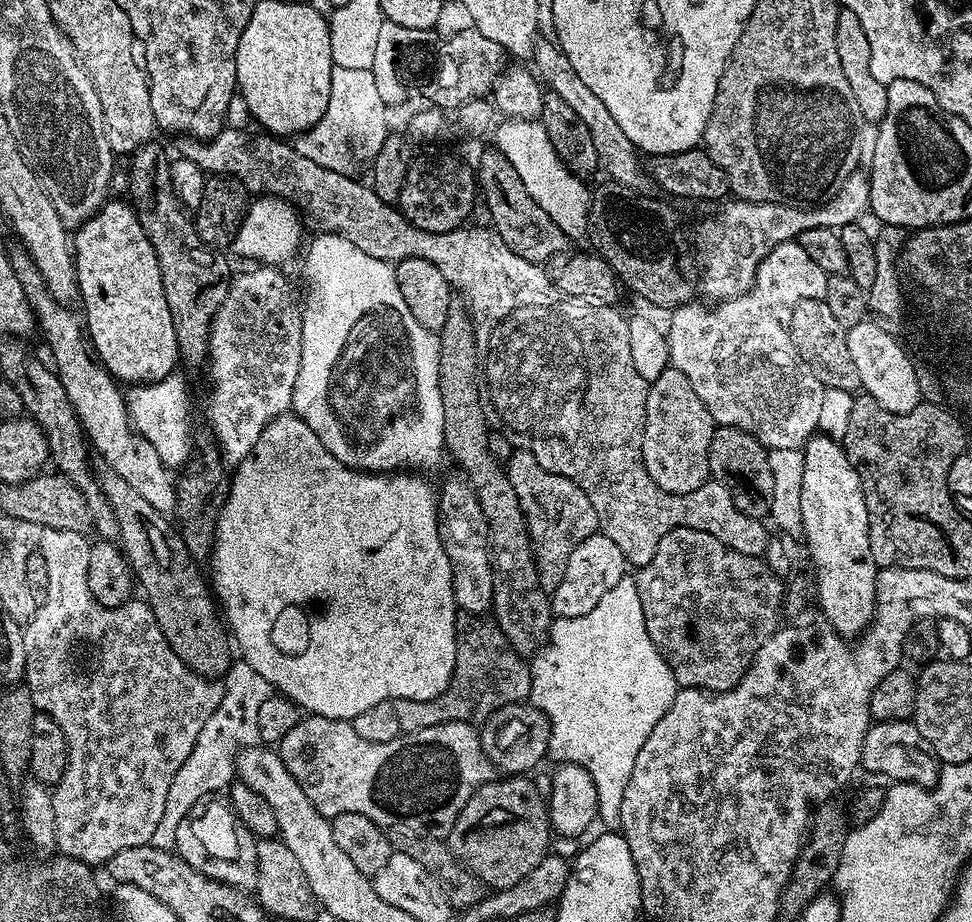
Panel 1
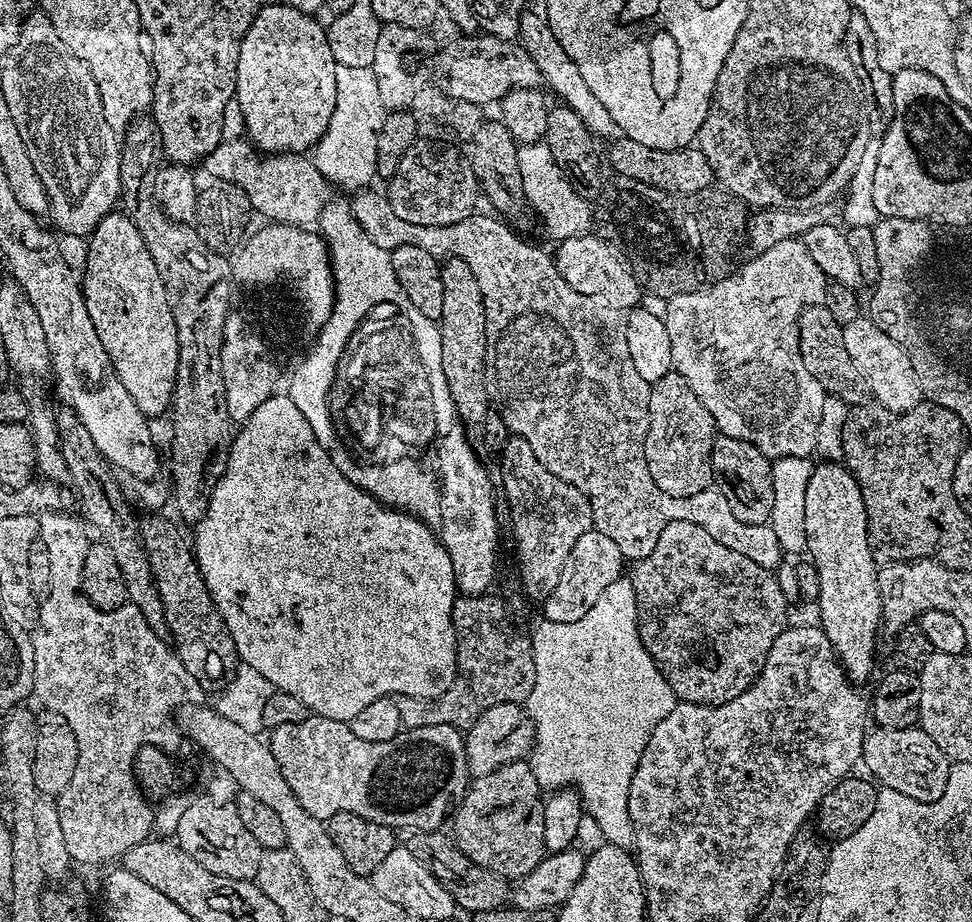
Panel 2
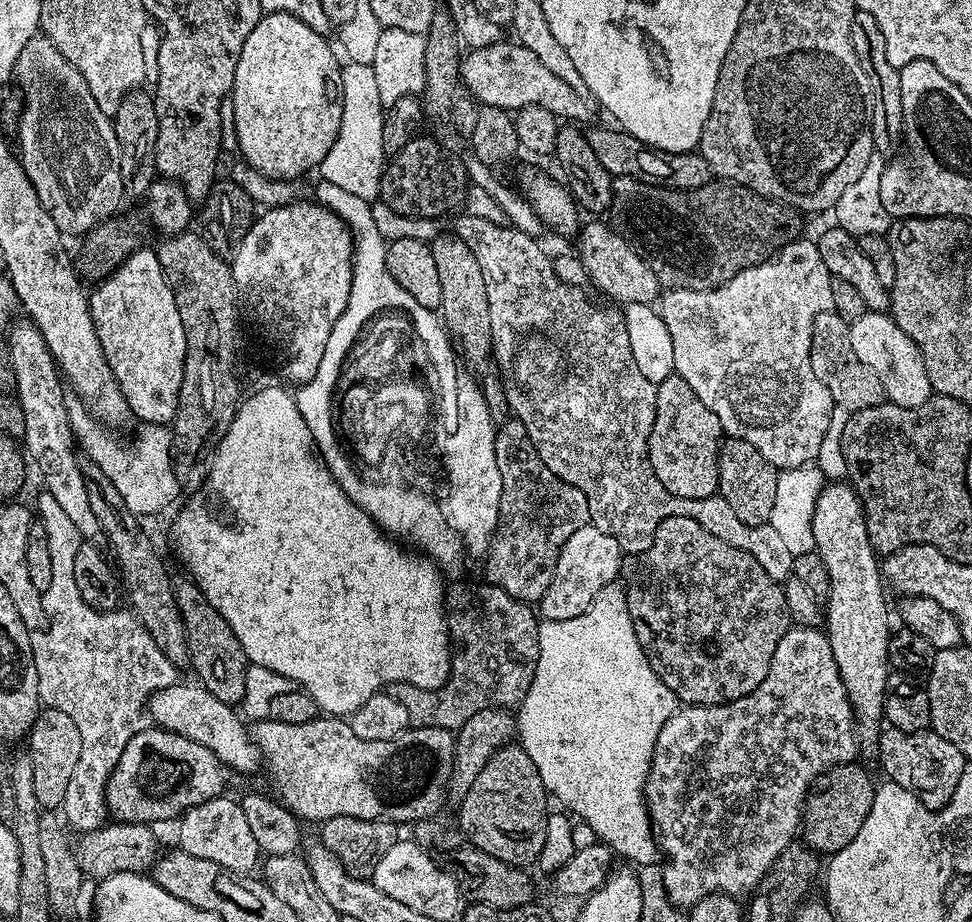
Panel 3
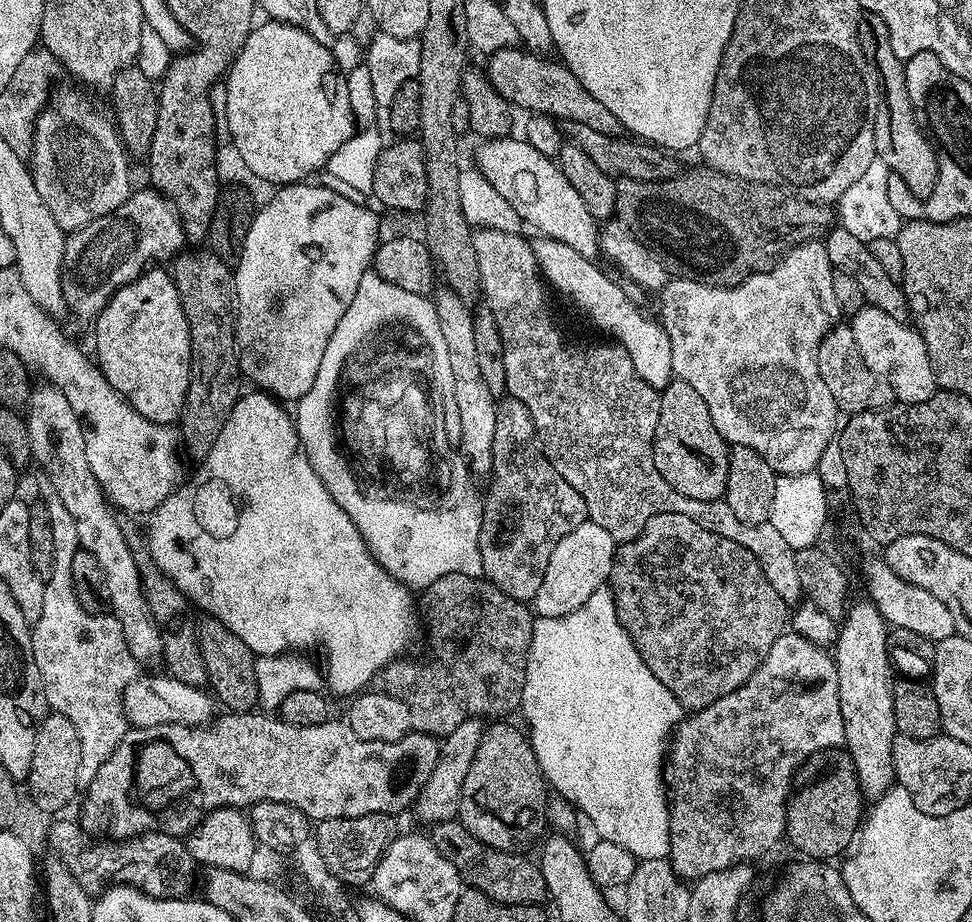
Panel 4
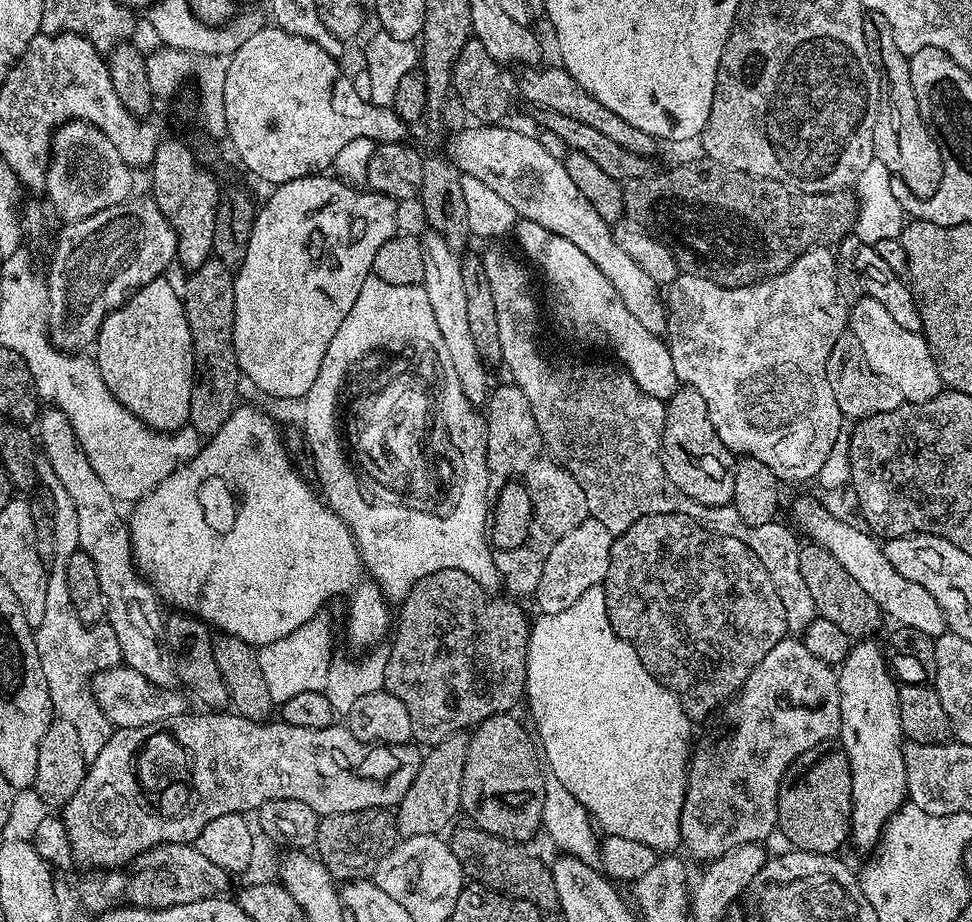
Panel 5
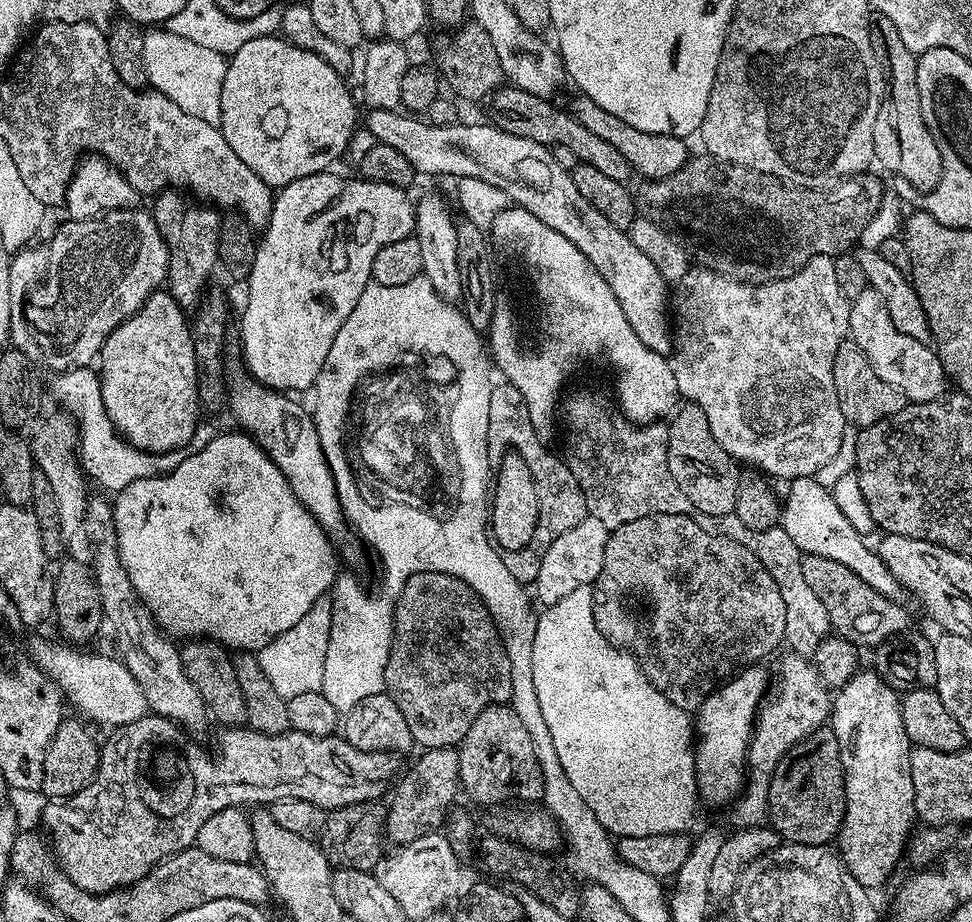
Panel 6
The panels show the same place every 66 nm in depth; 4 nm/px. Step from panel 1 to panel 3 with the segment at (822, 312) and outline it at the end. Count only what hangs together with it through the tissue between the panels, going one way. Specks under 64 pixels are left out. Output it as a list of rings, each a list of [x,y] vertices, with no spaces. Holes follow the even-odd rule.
[[[823,312],[814,318],[814,330],[810,338],[810,366],[818,382],[830,390],[833,405],[837,408],[845,408],[851,414],[885,403],[882,382],[878,382],[878,378],[861,362],[858,354],[854,354],[854,346],[850,346],[849,321],[842,319],[836,312]]]

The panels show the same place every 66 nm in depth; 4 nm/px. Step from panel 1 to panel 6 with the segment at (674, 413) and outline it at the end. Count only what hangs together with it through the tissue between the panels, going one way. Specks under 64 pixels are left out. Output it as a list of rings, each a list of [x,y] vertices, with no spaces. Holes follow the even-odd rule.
[[[685,403],[683,407],[671,417],[668,424],[670,474],[674,482],[678,482],[678,490],[690,498],[696,511],[711,516],[733,515],[738,502],[741,465],[726,450],[722,450],[718,438],[710,434],[710,422],[706,422],[706,414],[702,414],[696,404]]]

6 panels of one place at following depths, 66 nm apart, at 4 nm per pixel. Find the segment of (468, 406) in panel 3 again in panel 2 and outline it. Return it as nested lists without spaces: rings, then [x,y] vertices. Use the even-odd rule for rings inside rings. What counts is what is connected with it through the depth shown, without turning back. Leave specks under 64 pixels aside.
[[[460,427],[444,440],[443,460],[444,471],[444,525],[438,529],[438,535],[444,549],[450,554],[450,562],[454,562],[454,578],[456,590],[461,596],[482,596],[489,591],[492,579],[496,576],[496,543],[500,540],[500,524],[496,521],[496,500],[492,497],[494,480],[488,477],[482,461],[476,457],[472,444],[465,436],[465,429]]]

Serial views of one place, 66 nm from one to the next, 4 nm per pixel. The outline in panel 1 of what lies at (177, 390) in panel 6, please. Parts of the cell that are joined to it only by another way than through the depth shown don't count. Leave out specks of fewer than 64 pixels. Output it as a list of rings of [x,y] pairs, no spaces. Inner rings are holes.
[[[109,199],[86,223],[75,229],[74,259],[80,287],[79,303],[84,304],[86,335],[109,375],[120,382],[125,380],[128,386],[147,386],[177,371],[180,347],[174,334],[174,318],[170,318],[170,306],[166,306],[166,290],[162,290],[158,254],[154,254],[154,246],[150,246],[146,230],[142,230],[142,222],[138,222],[136,209],[127,199]]]

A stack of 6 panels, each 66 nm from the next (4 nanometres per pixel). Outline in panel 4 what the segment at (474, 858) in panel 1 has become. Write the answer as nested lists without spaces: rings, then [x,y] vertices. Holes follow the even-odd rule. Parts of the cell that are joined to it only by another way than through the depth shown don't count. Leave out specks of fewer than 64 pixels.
[[[492,722],[485,727],[474,762],[470,762],[470,774],[462,782],[458,819],[488,848],[520,854],[545,835],[550,788],[527,735],[504,723],[508,722]]]

